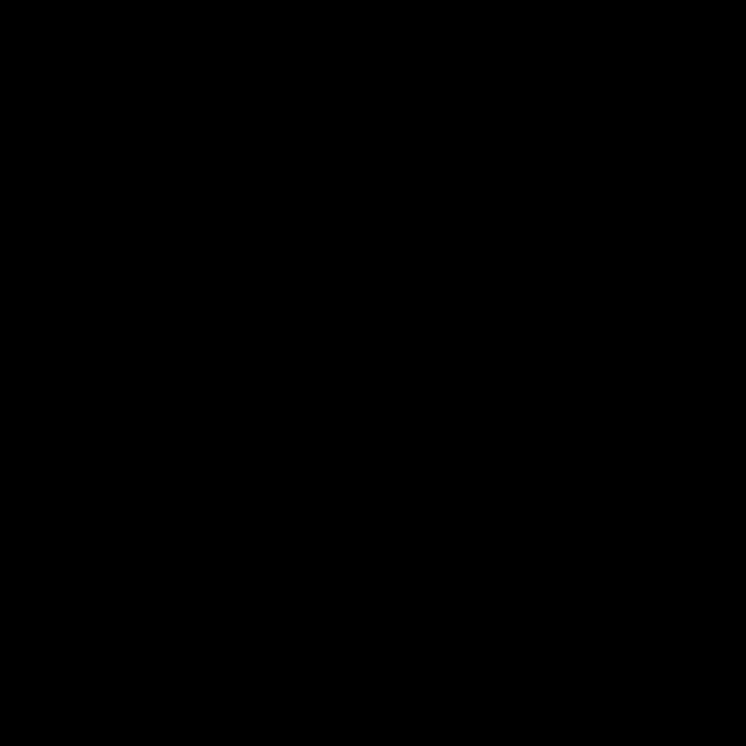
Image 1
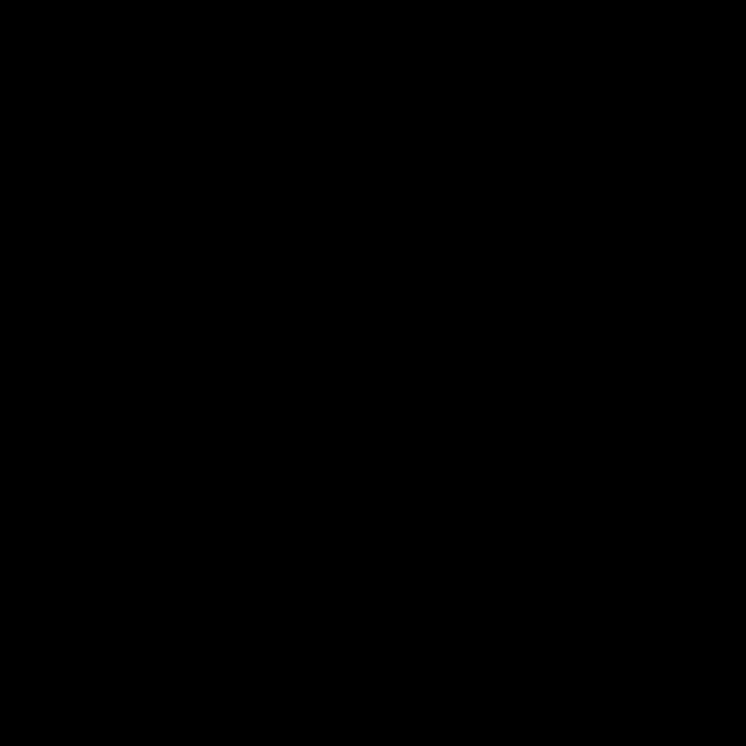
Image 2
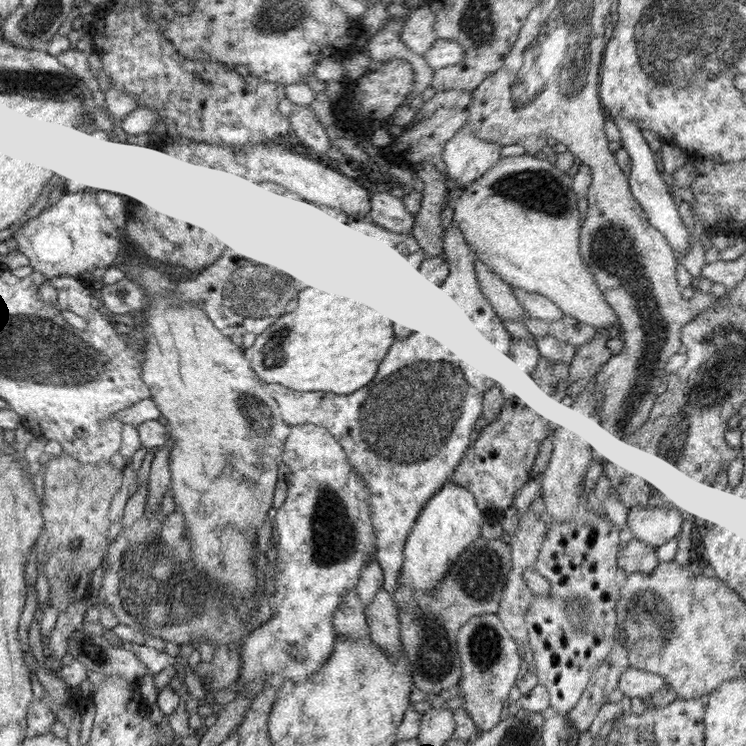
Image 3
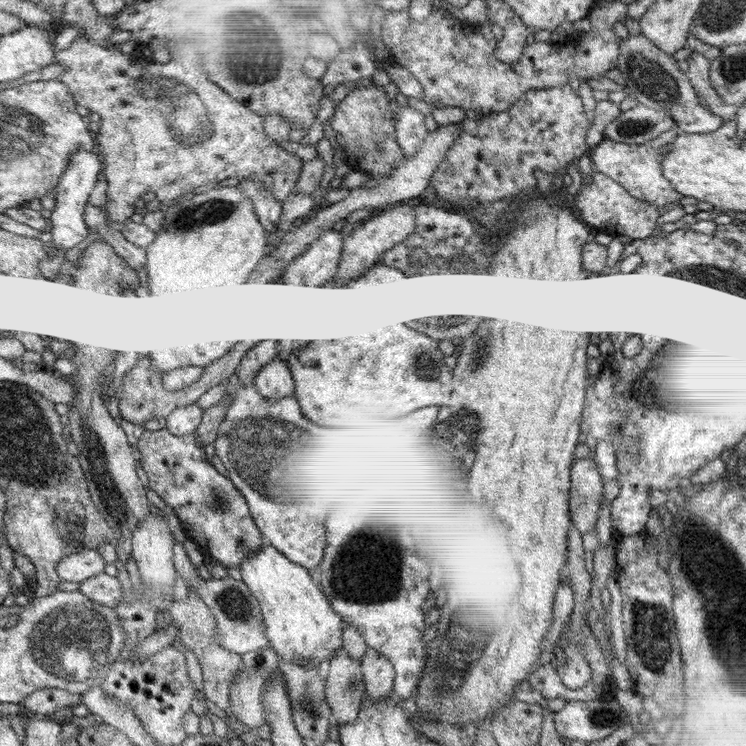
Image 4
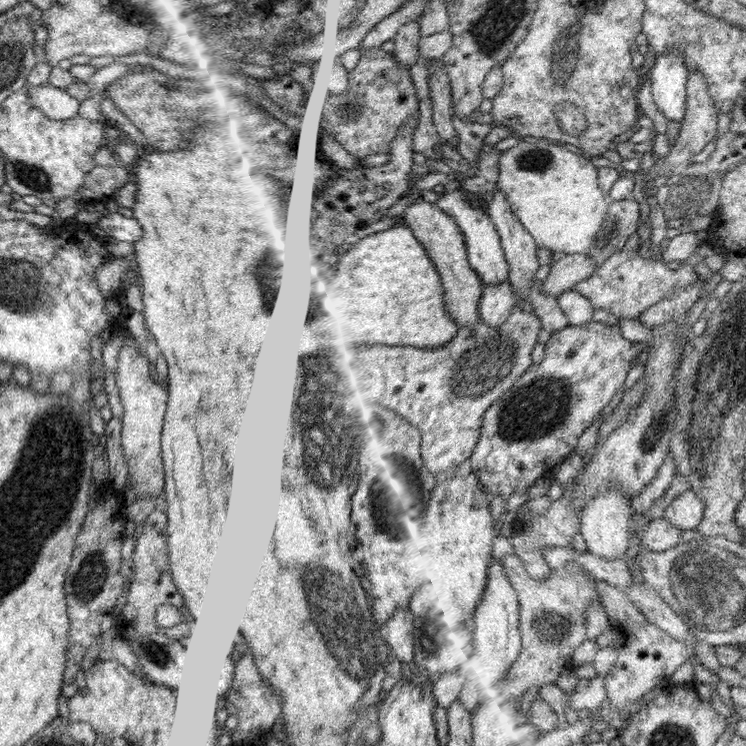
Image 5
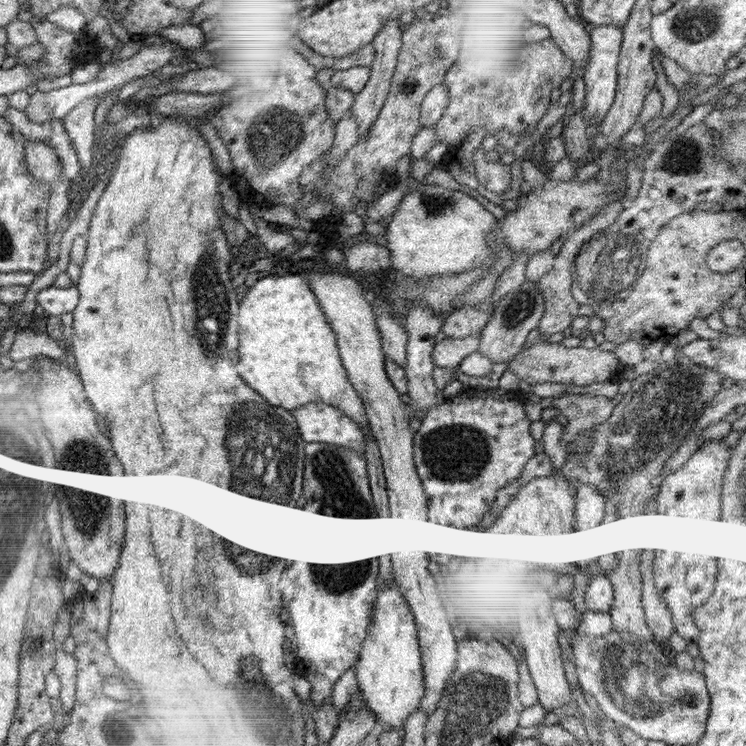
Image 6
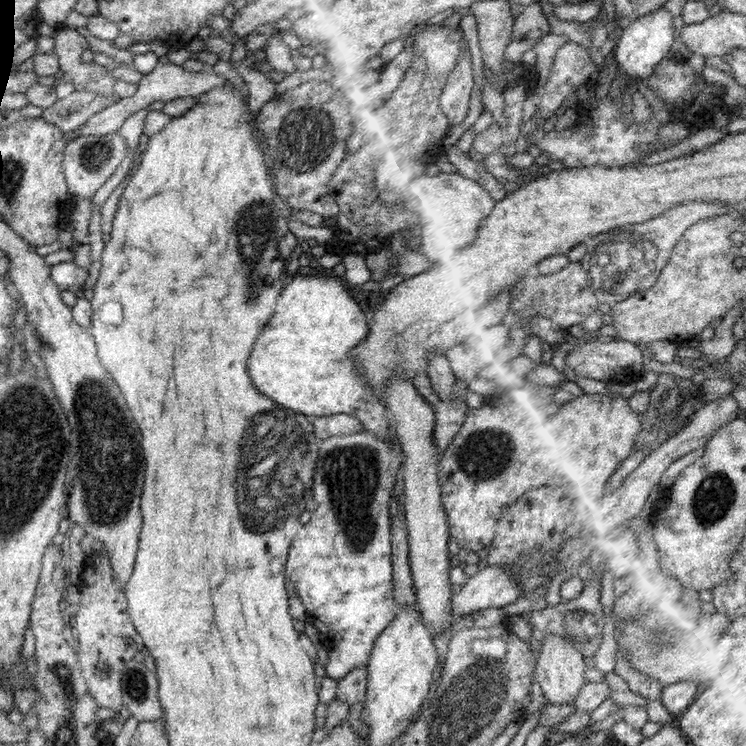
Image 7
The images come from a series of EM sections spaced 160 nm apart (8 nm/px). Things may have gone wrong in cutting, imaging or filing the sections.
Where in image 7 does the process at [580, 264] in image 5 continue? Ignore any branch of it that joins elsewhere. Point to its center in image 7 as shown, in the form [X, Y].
[466, 360]

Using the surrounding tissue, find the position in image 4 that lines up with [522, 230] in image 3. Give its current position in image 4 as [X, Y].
[193, 266]

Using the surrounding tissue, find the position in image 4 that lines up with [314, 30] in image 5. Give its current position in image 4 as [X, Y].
[429, 54]

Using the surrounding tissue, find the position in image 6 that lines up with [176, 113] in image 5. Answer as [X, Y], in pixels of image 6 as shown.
[127, 140]

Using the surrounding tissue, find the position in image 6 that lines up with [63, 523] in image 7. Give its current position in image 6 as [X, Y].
[44, 558]

